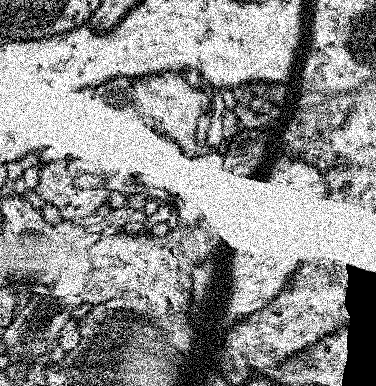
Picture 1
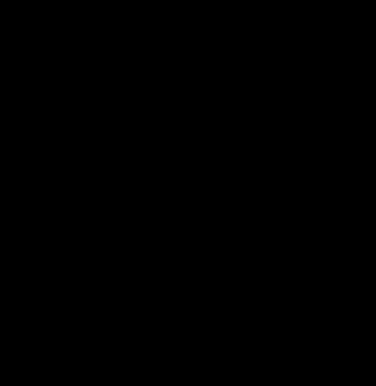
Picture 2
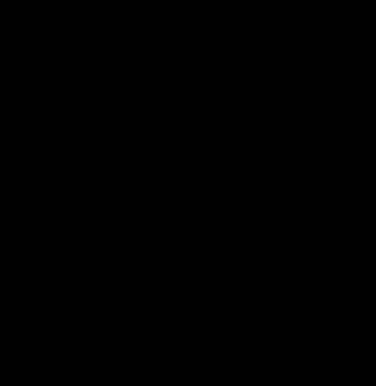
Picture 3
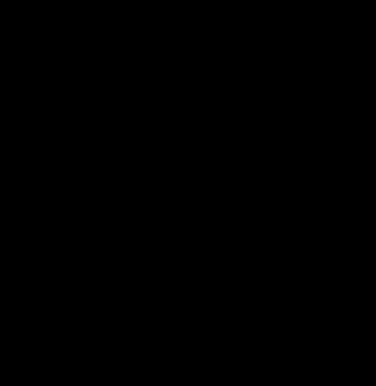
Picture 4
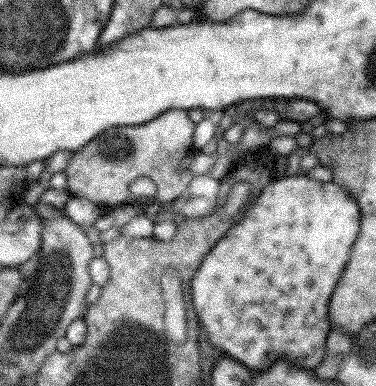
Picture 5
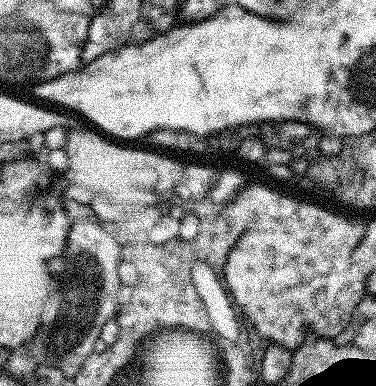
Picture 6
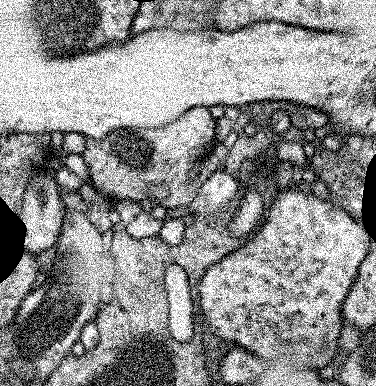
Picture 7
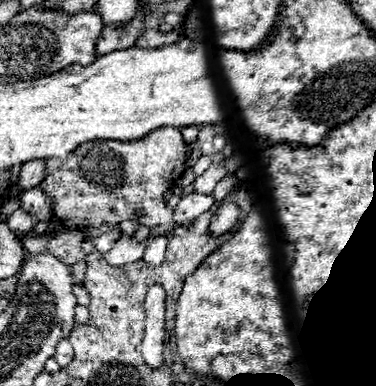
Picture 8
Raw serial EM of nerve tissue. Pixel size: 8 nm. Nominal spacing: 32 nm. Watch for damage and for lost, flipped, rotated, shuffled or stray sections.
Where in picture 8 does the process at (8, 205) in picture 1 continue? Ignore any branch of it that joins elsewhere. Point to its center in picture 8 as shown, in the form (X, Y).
(15, 348)

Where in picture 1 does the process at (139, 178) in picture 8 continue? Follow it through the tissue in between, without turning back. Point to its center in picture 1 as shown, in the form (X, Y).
(170, 109)

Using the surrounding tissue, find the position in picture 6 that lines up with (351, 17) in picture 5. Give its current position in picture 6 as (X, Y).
(331, 32)

